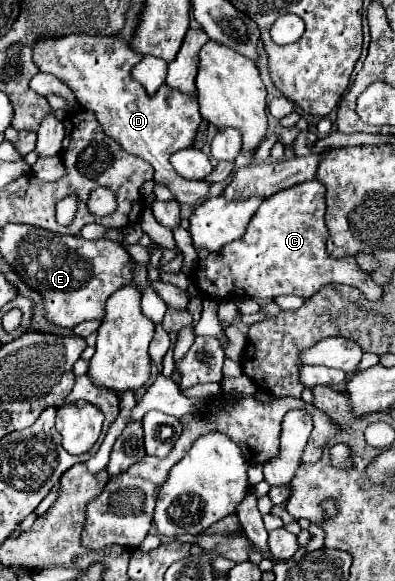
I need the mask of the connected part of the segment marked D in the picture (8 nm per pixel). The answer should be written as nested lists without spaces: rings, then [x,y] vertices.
[[[68,34],[62,38],[40,38],[34,46],[34,64],[40,72],[62,80],[84,110],[92,110],[106,136],[114,138],[128,154],[140,156],[152,164],[156,180],[162,182],[180,204],[198,204],[204,200],[206,182],[180,178],[170,166],[170,156],[192,145],[202,124],[196,94],[184,94],[164,86],[164,94],[146,94],[144,86],[132,78],[132,68],[142,60],[122,36]]]

